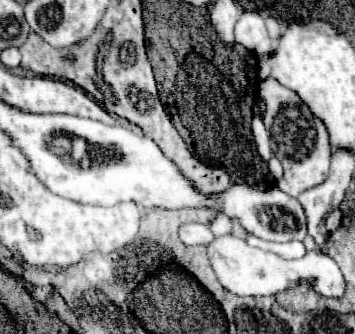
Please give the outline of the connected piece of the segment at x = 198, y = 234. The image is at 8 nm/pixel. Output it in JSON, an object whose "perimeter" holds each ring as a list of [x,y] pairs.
{"perimeter":[[[186,224],[180,228],[180,238],[186,244],[204,244],[208,246],[214,240],[214,234],[208,224]]]}

